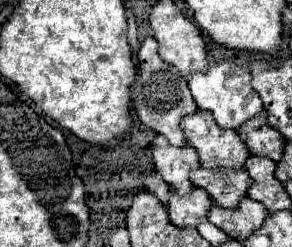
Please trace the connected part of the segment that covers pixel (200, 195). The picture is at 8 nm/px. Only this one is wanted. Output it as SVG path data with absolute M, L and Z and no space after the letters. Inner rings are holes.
M170 188L168 214L176 226L192 226L200 224L206 218L206 210L210 208L210 196L204 188L194 188L190 194L180 196L174 188Z

